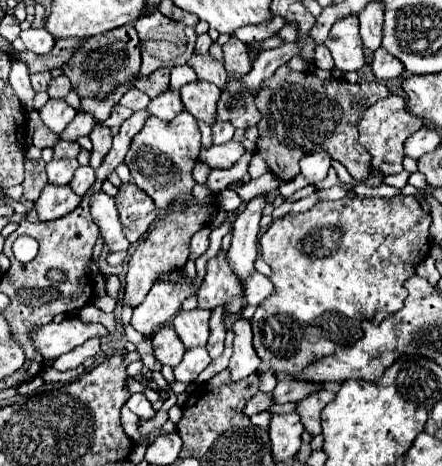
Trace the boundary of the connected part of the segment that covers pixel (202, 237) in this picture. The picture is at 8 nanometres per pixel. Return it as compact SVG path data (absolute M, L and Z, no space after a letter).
M210 227L200 229L194 237L192 237L192 245L190 245L190 259L198 259L200 255L206 253L208 249L208 235L210 235Z

